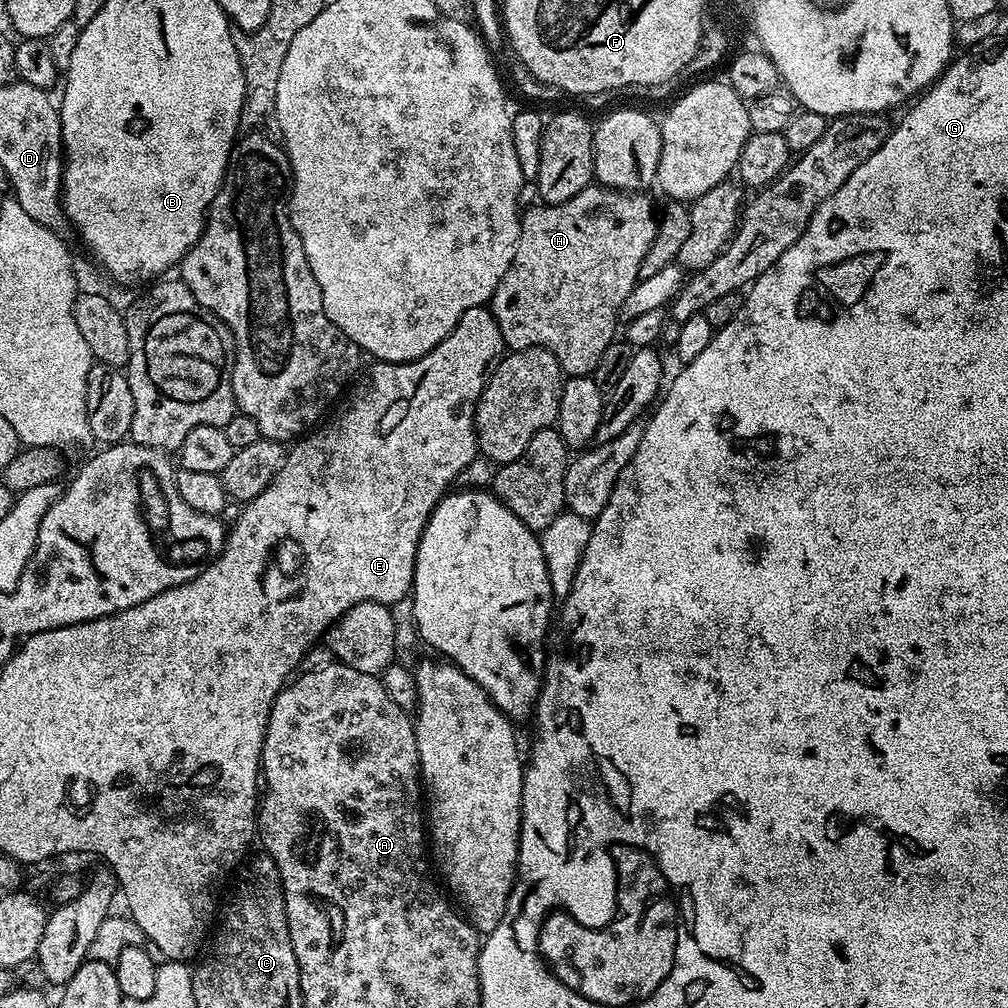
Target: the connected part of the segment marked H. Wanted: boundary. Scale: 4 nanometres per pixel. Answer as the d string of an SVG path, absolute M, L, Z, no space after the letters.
M589 186L582 189L574 198L570 198L561 204L541 203L540 208L532 208L520 217L520 237L514 250L514 262L510 270L498 282L490 301L490 307L494 318L498 322L498 330L502 330L502 338L509 349L518 348L545 348L558 358L560 369L568 376L592 376L598 366L598 358L602 358L602 350L614 342L612 336L616 332L616 319L622 316L622 309L626 302L626 294L636 285L640 279L640 263L646 258L646 250L650 250L650 242L656 237L658 212L652 209L652 200L644 192L615 192L612 188L603 186Z

